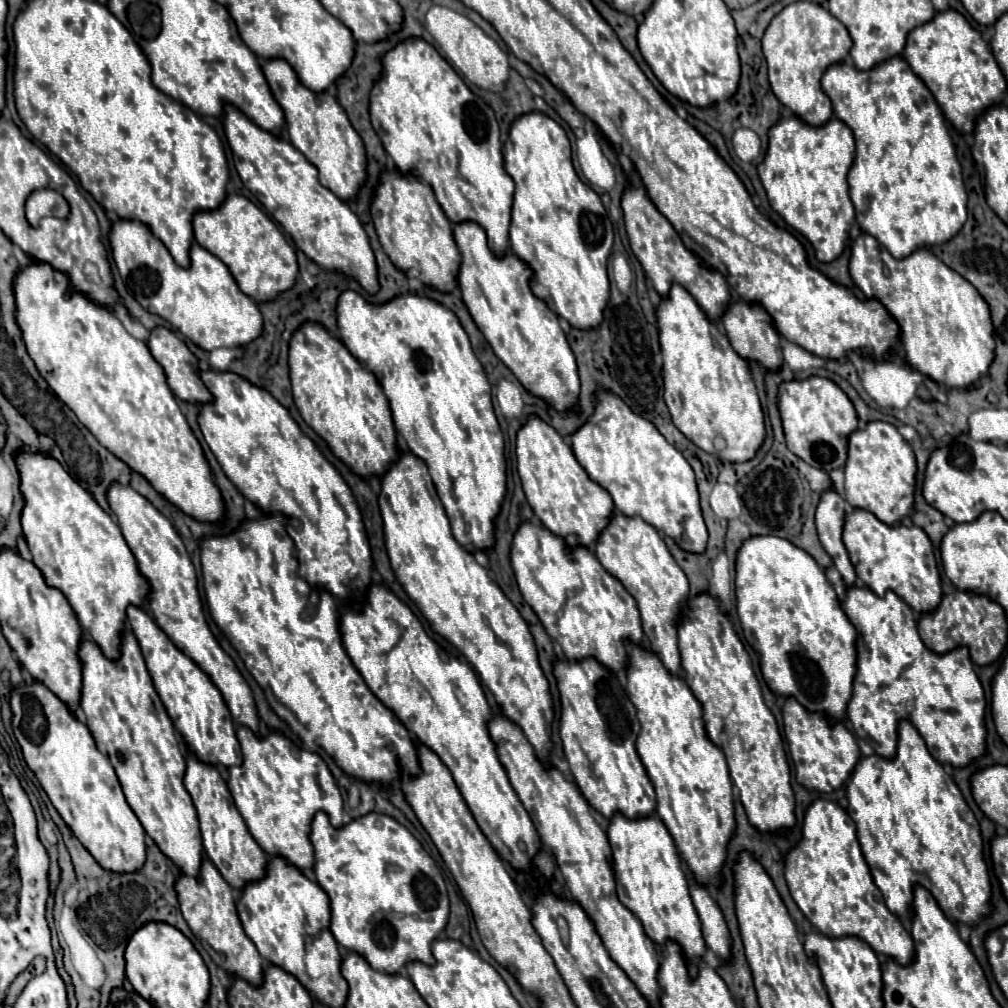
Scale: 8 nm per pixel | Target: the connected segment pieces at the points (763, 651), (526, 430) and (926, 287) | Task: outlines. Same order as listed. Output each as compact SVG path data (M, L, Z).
M753 535L745 539L737 551L735 595L743 635L761 655L761 673L767 685L779 695L797 697L797 701L809 711L825 711L833 719L843 719L855 677L857 629L843 613L833 587L815 559L787 539L775 535Z
M529 415L517 431L515 455L523 491L539 521L549 531L565 537L567 545L591 547L593 537L597 537L597 529L605 527L605 517L609 517L609 509L613 509L613 499L577 463L565 439L541 417Z
M861 233L851 245L849 273L855 285L863 291L867 299L877 299L885 305L891 317L901 327L901 345L905 347L907 361L925 377L939 385L973 385L985 375L989 361L993 361L993 325L989 325L989 307L981 301L981 295L969 281L959 273L953 273L941 259L937 259L927 249L917 249L905 259L895 259L885 247L877 243L875 237Z

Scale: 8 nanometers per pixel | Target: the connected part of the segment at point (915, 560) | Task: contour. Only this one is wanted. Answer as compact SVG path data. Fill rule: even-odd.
M855 509L845 517L843 543L849 551L857 577L879 597L883 597L885 591L893 591L917 613L929 613L929 609L939 605L943 597L939 569L933 555L933 545L921 527L905 523L887 525L873 513Z

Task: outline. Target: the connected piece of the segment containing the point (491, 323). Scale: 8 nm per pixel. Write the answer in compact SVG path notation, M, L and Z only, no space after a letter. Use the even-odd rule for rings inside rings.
M475 221L455 223L453 239L461 253L457 287L495 355L515 373L529 393L547 399L557 411L573 409L579 393L575 357L561 331L557 313L531 289L533 269L515 253L497 257L487 245L485 231Z

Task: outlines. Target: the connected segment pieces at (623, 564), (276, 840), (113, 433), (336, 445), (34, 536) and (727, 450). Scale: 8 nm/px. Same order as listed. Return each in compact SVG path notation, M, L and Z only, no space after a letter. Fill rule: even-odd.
M613 513L609 525L599 533L593 553L601 561L601 565L615 575L625 589L635 597L643 633L649 641L649 649L655 651L661 663L675 675L681 673L681 659L677 649L677 613L681 605L685 605L689 597L689 581L681 567L671 557L661 533L643 521L641 517L627 517L623 513Z
M239 725L237 739L241 743L243 763L227 769L227 787L249 833L269 855L281 853L281 857L289 857L299 869L313 867L313 847L309 841L313 815L325 811L333 827L343 825L341 793L327 763L313 751L293 745L279 731L257 737L249 727Z
M29 261L13 279L15 319L23 333L27 353L35 361L41 377L97 437L97 441L101 441L101 445L121 457L121 461L125 461L133 471L141 473L167 501L173 501L173 505L177 505L183 513L189 513L199 521L219 521L223 515L221 493L211 479L211 469L203 449L191 433L187 419L165 381L161 365L153 359L147 345L129 335L107 307L91 301L79 291L67 295L69 289L71 281L67 273L41 261Z
M307 321L303 323L289 341L289 375L293 385L293 399L307 421L333 449L333 453L357 475L381 475L387 467L397 459L397 441L395 441L395 425L389 411L389 401L379 385L377 377L363 365L357 357L353 357L341 339L333 337L321 323Z
M23 449L17 453L15 463L21 477L21 495L25 501L21 511L21 525L29 551L33 555L33 563L41 569L47 583L51 587L57 587L67 597L81 627L101 647L101 651L109 659L117 657L121 633L125 627L125 609L127 605L141 605L143 597L149 591L149 583L139 573L137 561L129 545L125 543L117 521L109 513L105 513L97 505L97 501L49 453L33 453L29 449Z
M673 283L669 293L661 297L655 315L659 327L659 345L663 353L665 403L673 423L697 447L717 455L717 459L721 461L741 463L751 459L765 439L765 423L757 389L749 371L749 363L739 353L735 353L735 349L731 347L725 333L717 327L717 323L707 317L707 313L699 307L699 303L691 297L691 293L679 283Z

